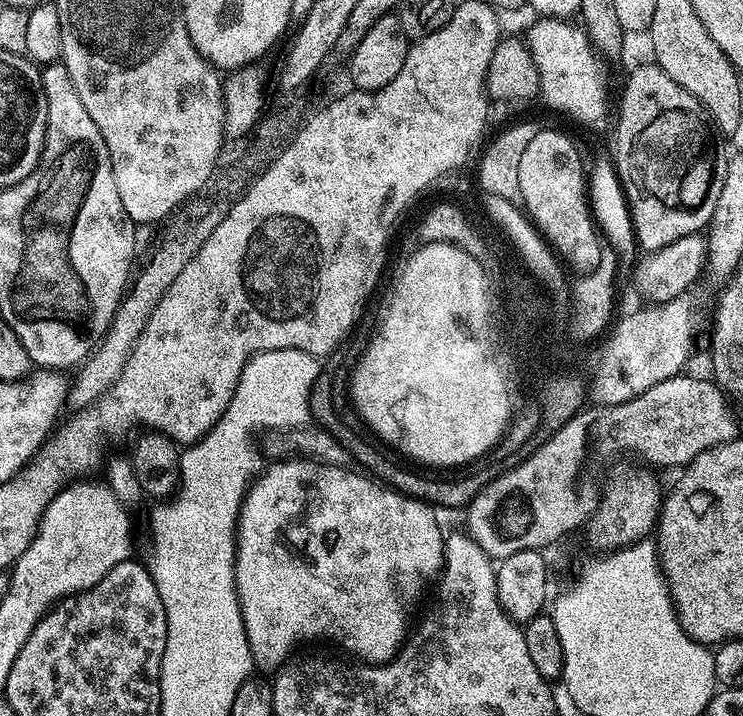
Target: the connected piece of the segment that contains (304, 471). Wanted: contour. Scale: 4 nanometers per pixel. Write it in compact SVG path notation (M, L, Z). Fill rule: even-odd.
M280 458L272 463L276 464L270 465L265 472L263 469L245 492L244 500L240 503L240 516L236 519L234 537L236 541L236 593L242 610L242 622L246 626L246 638L250 646L253 665L261 673L275 673L289 659L287 656L299 644L304 644L307 640L333 640L334 643L341 644L352 655L349 657L357 661L373 666L387 664L404 647L410 635L408 619L411 618L416 603L423 598L428 583L432 579L433 583L441 575L444 566L446 532L445 529L440 529L440 524L436 521L435 514L437 513L433 505L425 504L423 500L403 496L402 493L396 492L359 471L351 472L348 466L321 464L319 460L303 458Z

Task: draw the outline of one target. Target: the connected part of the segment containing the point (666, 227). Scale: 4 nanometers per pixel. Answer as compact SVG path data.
M647 63L638 65L624 84L620 113L616 116L616 137L610 143L610 153L615 161L617 178L627 193L637 245L645 253L650 253L662 250L662 246L670 246L670 242L678 242L678 238L695 236L707 229L714 206L718 206L718 194L722 194L726 163L716 164L713 129L698 98L682 90L682 86L678 86L678 82L674 82L674 78L656 63Z

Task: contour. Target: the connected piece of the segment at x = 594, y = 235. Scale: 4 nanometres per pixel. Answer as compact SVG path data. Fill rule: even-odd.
M552 128L537 130L518 165L518 186L522 186L523 211L556 256L576 274L594 270L602 236L589 208L586 164L584 168L575 142Z

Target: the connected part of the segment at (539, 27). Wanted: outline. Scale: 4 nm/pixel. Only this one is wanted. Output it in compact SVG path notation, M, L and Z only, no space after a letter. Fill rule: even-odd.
M540 18L526 35L528 50L540 75L540 96L556 112L565 112L580 124L596 124L604 114L604 80L600 77L598 57L588 43L583 27L564 18Z

